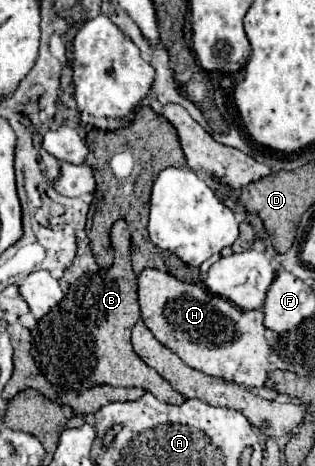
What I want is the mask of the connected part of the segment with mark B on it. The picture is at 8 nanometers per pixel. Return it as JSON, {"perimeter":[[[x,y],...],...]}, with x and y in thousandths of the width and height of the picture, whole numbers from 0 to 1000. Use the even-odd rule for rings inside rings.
{"perimeter":[[[371,472],[352,489],[352,528],[365,536],[365,562],[346,579],[302,571],[302,554],[283,524],[244,515],[244,549],[225,575],[206,579],[187,601],[200,618],[200,644],[137,678],[105,721],[98,764],[117,777],[130,803],[187,837],[276,837],[295,828],[346,824],[378,833],[441,828],[479,841],[498,858],[537,867],[581,867],[587,854],[543,833],[486,790],[473,790],[416,747],[416,704],[448,687],[435,657],[435,592],[416,579],[416,502],[397,472]]]}

